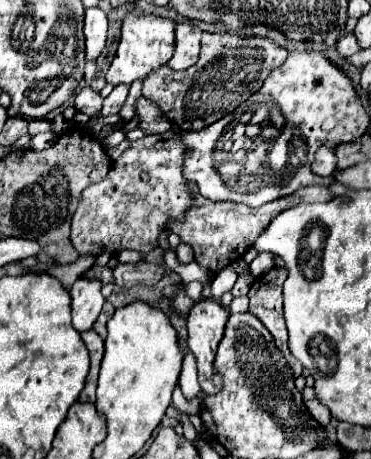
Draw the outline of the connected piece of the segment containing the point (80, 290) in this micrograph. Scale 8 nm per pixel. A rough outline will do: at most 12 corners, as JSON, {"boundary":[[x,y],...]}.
{"boundary":[[79,278],[71,288],[71,324],[91,330],[105,298],[101,282]]}

